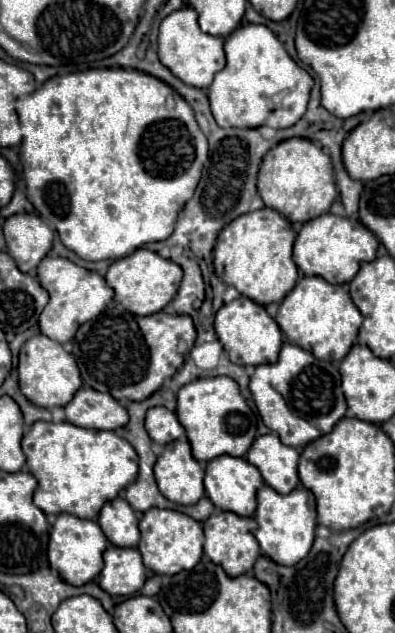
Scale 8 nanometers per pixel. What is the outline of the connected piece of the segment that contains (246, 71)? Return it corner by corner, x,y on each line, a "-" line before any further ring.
242,23
224,39
224,51
226,67
208,87
210,107
220,127
254,129
268,125
272,129
286,129
300,121
306,113
314,79
286,53
284,45
266,25

